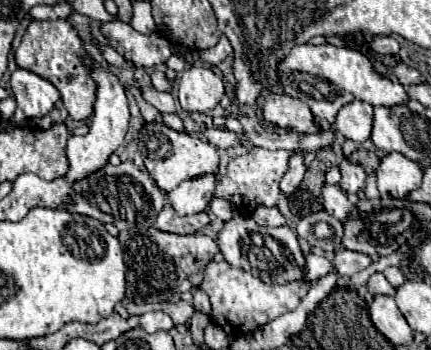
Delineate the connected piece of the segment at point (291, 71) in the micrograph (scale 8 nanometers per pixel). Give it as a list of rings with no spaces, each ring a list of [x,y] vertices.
[[[331,44],[293,46],[289,56],[285,56],[279,62],[277,76],[287,96],[299,98],[311,108],[317,124],[317,132],[325,132],[327,128],[331,128],[339,108],[351,102],[353,98],[369,102],[373,106],[395,106],[395,104],[403,104],[409,98],[405,88],[399,82],[391,82],[379,76],[371,68],[371,62],[367,56],[363,56],[357,50],[337,48]]]

